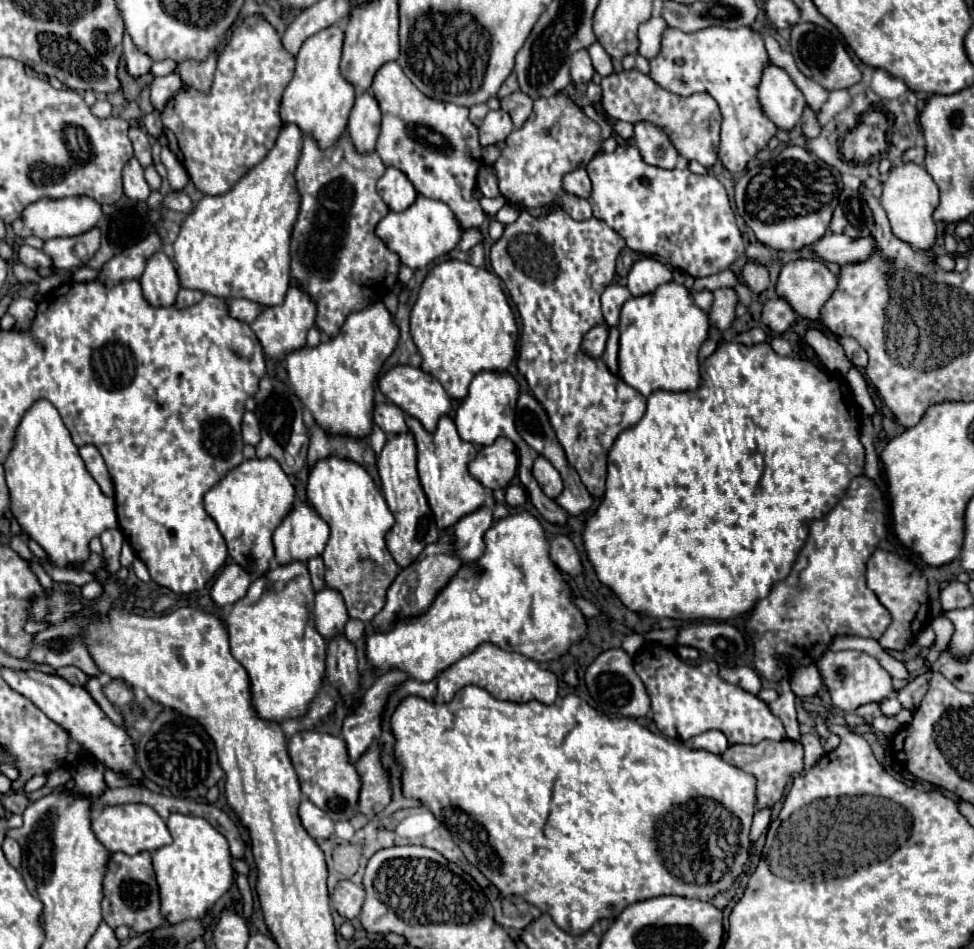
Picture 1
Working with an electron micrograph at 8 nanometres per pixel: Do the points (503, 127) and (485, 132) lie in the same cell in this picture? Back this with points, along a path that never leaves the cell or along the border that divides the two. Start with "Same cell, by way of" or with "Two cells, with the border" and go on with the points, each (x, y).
Same cell, by way of (493, 129)

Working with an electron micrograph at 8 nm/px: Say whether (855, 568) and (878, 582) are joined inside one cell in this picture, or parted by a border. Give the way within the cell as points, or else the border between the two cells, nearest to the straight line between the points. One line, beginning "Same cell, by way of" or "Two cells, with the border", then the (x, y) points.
Two cells, with the border (878, 549), (867, 560), (866, 583), (877, 595), (879, 602), (889, 610), (892, 616), (891, 625), (879, 641)

